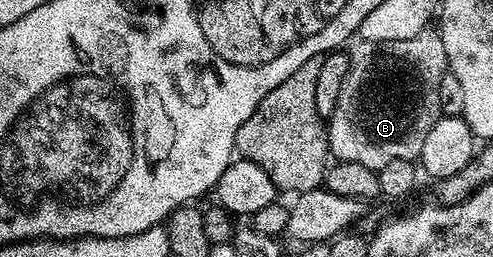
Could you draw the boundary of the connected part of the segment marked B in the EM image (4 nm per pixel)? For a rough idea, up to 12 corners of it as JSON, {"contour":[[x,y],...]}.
{"contour":[[437,29],[349,52],[330,154],[414,161],[442,115]]}

